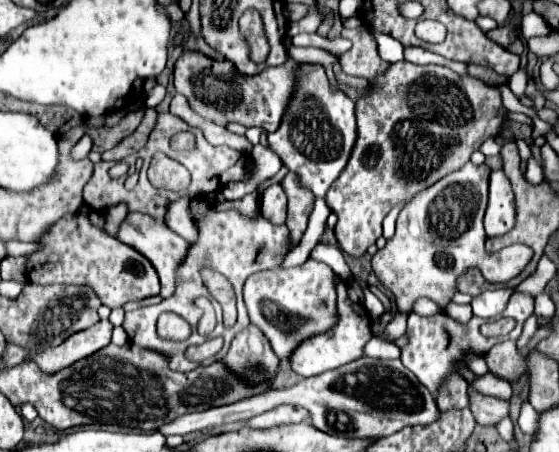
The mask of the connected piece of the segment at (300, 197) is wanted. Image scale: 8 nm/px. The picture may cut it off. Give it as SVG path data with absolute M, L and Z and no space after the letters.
M288 173L282 183L280 183L288 195L288 219L286 225L290 229L290 237L292 241L300 241L300 237L306 231L308 225L308 217L312 213L312 203L314 203L314 195L310 189L302 187L300 177L296 173Z

